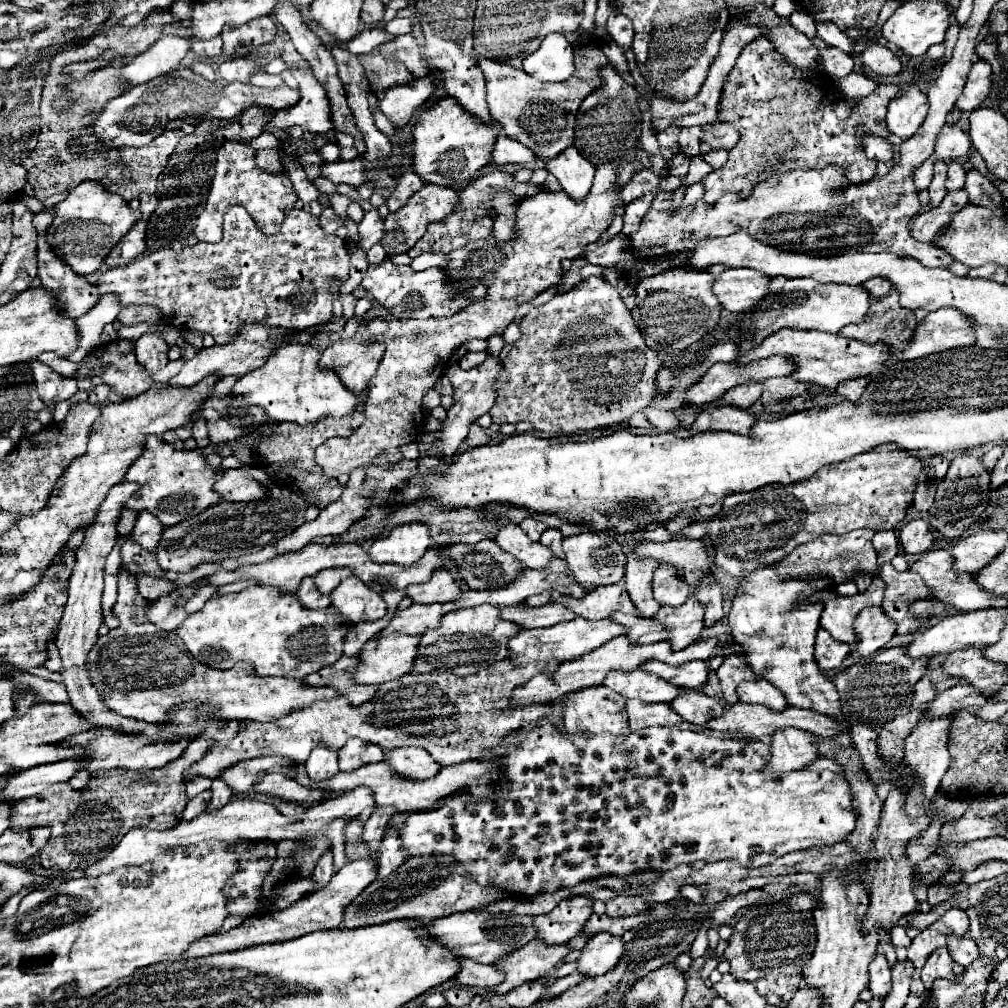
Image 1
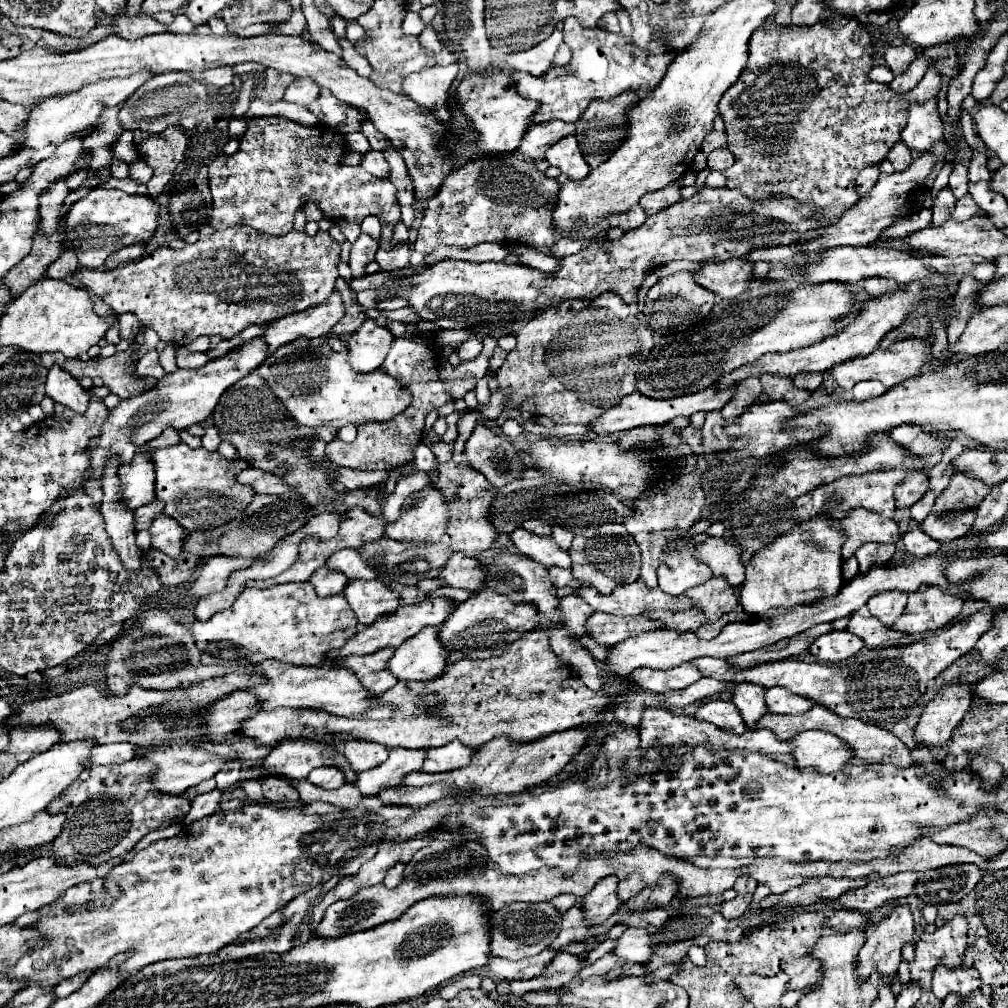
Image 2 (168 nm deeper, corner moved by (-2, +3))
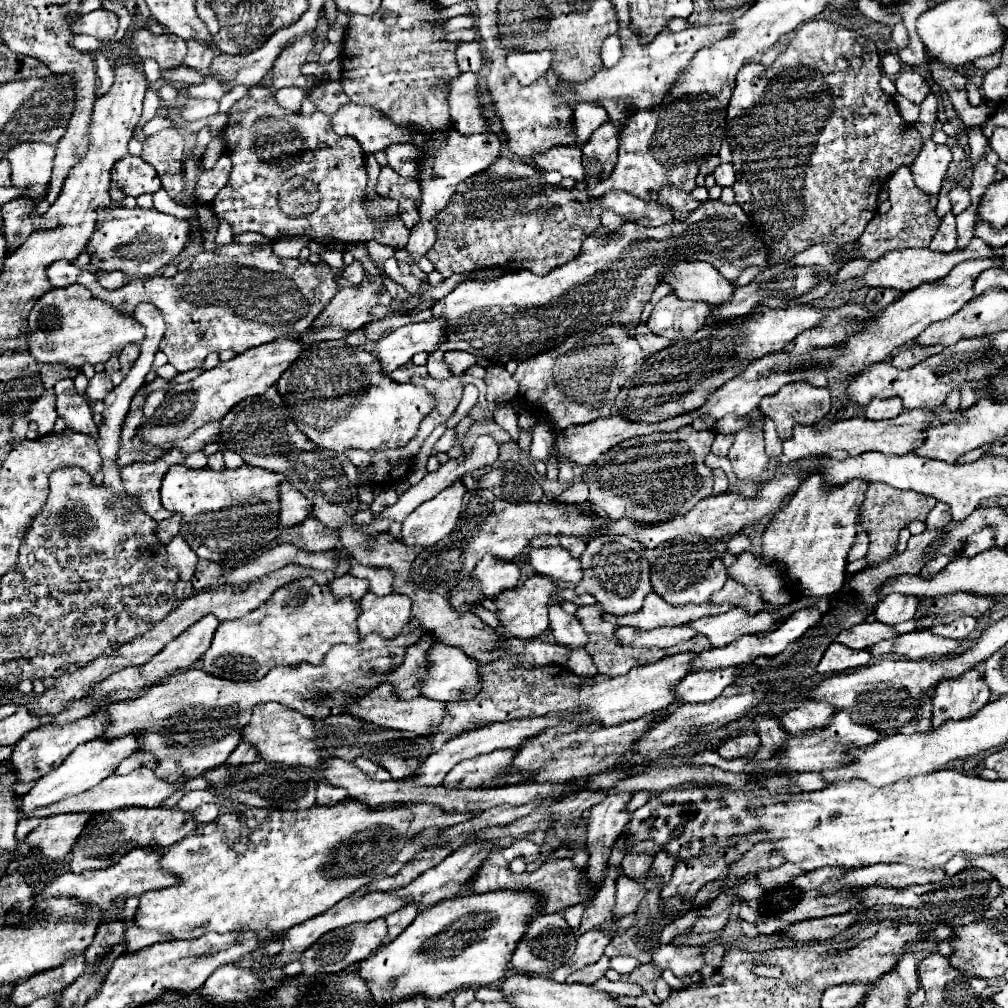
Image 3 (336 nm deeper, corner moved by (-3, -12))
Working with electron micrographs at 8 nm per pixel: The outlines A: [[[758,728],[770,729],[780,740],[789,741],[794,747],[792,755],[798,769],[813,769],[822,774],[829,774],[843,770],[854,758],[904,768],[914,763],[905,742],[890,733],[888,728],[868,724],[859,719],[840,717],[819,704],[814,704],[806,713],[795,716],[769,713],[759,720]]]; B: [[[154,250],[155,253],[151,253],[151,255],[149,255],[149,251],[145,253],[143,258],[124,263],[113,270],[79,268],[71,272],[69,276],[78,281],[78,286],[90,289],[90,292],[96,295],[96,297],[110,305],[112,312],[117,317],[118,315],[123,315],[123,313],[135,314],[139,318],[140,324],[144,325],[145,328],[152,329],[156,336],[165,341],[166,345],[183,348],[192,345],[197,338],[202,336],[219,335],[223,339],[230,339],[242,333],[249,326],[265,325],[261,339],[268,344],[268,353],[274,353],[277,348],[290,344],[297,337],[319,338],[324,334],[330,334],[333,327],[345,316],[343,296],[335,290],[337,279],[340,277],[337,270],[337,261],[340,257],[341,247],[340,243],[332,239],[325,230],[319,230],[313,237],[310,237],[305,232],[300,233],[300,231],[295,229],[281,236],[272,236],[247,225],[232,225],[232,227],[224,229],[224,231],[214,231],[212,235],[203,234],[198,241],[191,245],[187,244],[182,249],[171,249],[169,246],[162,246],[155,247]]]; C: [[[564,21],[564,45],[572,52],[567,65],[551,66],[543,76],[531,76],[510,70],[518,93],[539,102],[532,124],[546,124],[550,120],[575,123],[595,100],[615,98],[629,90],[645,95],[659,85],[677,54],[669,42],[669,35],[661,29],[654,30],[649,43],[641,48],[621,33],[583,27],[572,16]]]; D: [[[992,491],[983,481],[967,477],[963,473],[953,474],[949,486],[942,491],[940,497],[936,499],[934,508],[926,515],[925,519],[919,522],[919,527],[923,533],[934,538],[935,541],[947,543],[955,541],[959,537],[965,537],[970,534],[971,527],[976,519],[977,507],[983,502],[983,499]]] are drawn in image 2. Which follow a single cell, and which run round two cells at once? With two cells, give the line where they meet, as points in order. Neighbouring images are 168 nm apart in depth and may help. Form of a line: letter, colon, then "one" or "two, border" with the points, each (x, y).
A: two, border (788, 740), (799, 732), (809, 729), (832, 732), (848, 745), (854, 757)
B: two, border (334, 289), (320, 303), (276, 318), (266, 326)
C: one
D: one

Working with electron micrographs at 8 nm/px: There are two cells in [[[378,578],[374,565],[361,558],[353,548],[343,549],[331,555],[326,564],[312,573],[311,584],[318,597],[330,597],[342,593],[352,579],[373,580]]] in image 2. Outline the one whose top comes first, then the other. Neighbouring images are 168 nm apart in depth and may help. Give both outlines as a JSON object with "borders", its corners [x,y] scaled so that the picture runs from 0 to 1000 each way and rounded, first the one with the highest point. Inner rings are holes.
{"borders":[[[[350,544],[340,545],[324,556],[325,563],[341,568],[345,574],[370,575],[375,573],[371,561],[358,554],[356,547]]],[[[323,560],[312,566],[308,572],[314,591],[320,593],[339,588],[346,576],[341,568],[325,563]]]]}

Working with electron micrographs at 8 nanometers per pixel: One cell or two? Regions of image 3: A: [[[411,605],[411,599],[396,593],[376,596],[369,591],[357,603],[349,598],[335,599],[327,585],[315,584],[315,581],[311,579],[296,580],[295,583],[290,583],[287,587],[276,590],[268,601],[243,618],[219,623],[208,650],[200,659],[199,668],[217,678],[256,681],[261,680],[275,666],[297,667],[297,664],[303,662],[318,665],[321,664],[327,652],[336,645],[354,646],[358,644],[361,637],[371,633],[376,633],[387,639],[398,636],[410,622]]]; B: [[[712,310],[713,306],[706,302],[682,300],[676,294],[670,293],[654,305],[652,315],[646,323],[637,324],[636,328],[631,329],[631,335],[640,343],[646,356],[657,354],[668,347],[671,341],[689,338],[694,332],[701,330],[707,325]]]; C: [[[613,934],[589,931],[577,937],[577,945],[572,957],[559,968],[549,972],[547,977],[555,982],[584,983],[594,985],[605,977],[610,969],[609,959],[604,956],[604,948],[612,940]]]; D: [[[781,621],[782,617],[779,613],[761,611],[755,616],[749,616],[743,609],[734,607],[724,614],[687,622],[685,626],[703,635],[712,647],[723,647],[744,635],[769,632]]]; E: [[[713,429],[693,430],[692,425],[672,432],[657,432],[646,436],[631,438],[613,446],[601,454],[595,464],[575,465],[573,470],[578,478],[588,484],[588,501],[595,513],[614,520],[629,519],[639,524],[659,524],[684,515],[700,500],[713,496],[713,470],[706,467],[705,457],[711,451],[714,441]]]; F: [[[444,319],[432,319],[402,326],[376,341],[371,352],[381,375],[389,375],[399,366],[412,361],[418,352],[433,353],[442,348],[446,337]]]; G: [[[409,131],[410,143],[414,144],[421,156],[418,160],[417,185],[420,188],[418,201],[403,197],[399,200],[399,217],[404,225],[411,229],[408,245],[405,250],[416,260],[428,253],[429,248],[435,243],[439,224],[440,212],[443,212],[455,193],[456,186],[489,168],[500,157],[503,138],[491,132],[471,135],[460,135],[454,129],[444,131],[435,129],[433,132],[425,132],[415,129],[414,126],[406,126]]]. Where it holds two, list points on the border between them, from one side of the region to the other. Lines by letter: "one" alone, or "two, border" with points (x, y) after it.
A: two, border (357, 602), (359, 613), (355, 622), (357, 632), (361, 636)
B: two, border (645, 323), (652, 332), (670, 341)
C: two, border (603, 955), (592, 963), (588, 963), (573, 971), (567, 977), (567, 981)
D: one
E: one
F: one
G: two, border (418, 201), (416, 203), (416, 212), (419, 217), (411, 229)

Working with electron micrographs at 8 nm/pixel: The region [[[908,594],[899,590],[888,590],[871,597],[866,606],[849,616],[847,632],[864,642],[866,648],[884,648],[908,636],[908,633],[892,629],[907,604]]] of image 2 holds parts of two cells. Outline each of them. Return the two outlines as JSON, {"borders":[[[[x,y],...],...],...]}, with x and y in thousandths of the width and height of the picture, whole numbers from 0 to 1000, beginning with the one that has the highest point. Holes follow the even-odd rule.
{"borders":[[[[881,585],[870,588],[859,598],[862,607],[876,617],[880,623],[894,611],[900,599],[901,589],[892,585]]],[[[860,601],[847,606],[842,611],[841,617],[840,627],[852,632],[859,643],[877,643],[880,638],[886,638],[886,636],[890,636],[894,632],[901,631],[901,628],[880,623],[874,615],[862,607]]]]}

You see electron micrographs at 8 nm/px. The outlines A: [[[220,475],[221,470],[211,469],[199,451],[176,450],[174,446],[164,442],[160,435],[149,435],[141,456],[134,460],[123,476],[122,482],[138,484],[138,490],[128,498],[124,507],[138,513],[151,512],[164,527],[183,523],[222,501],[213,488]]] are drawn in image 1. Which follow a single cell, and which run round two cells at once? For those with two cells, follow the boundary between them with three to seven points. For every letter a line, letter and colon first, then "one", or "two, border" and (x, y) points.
A: one

